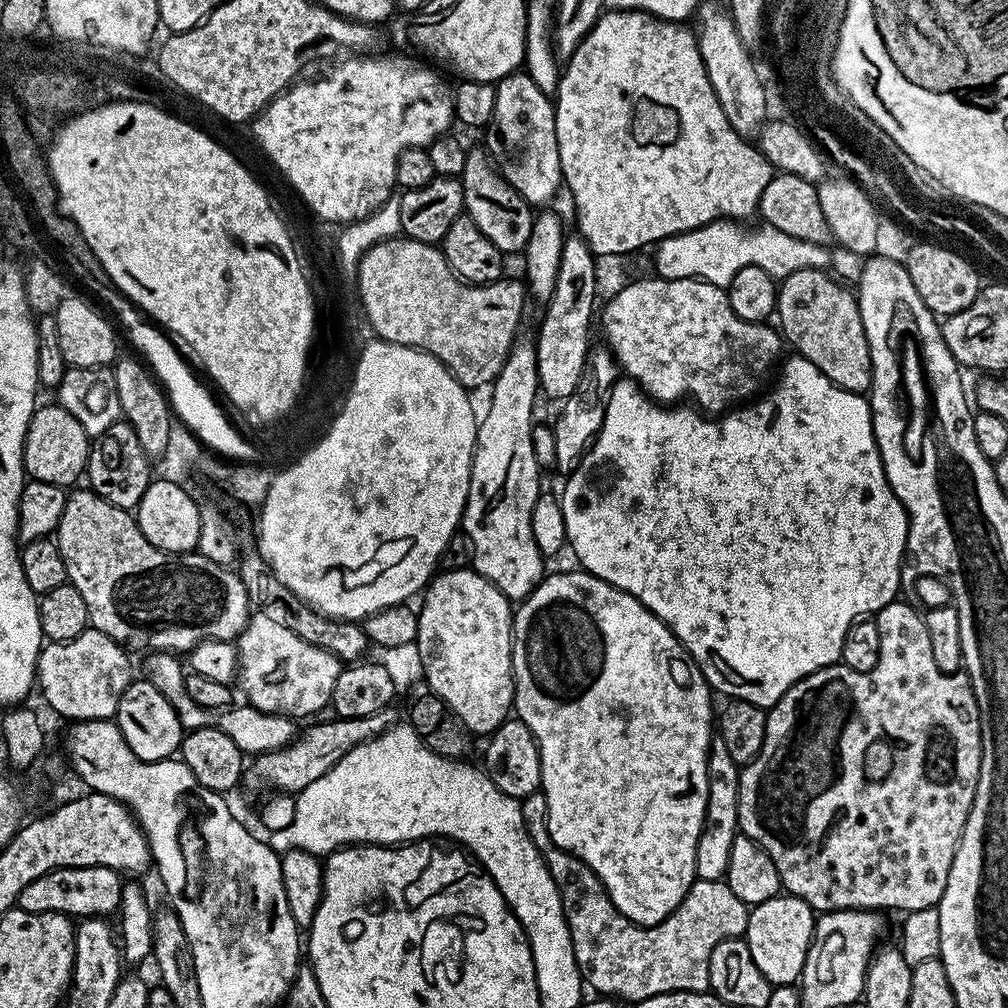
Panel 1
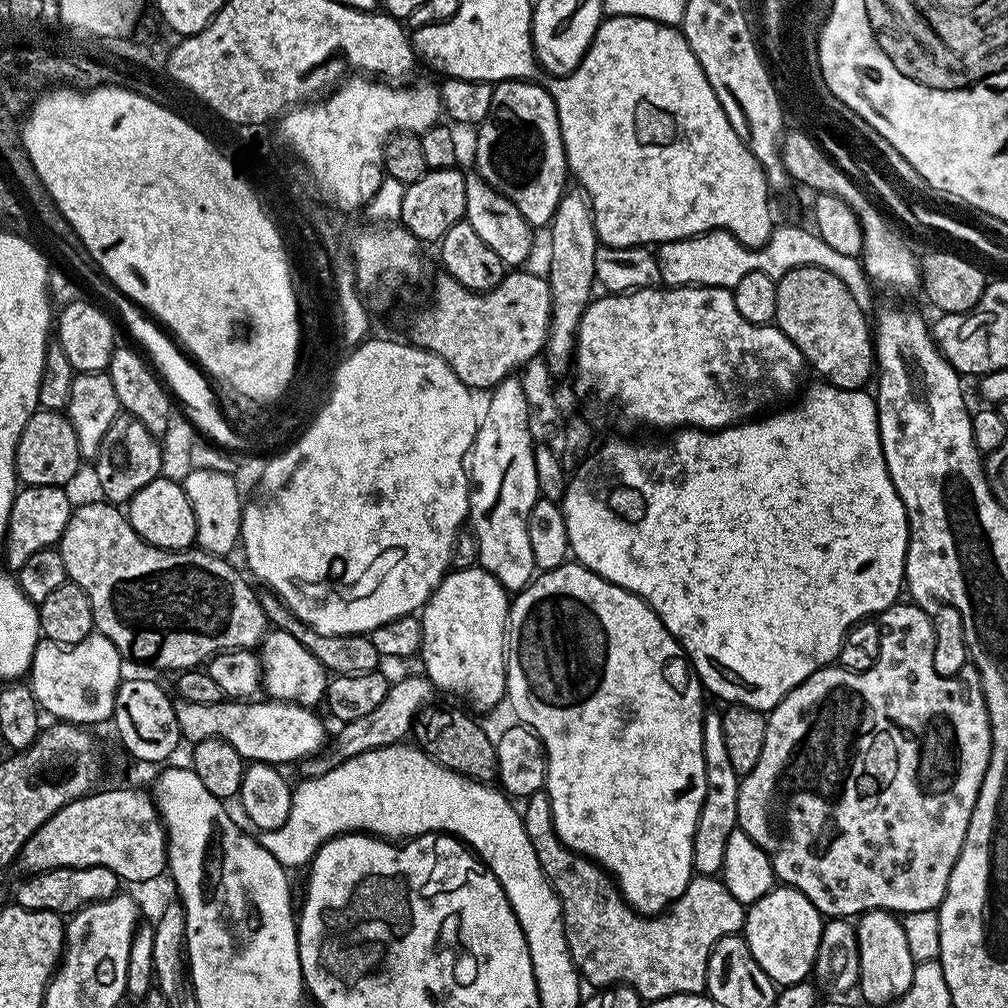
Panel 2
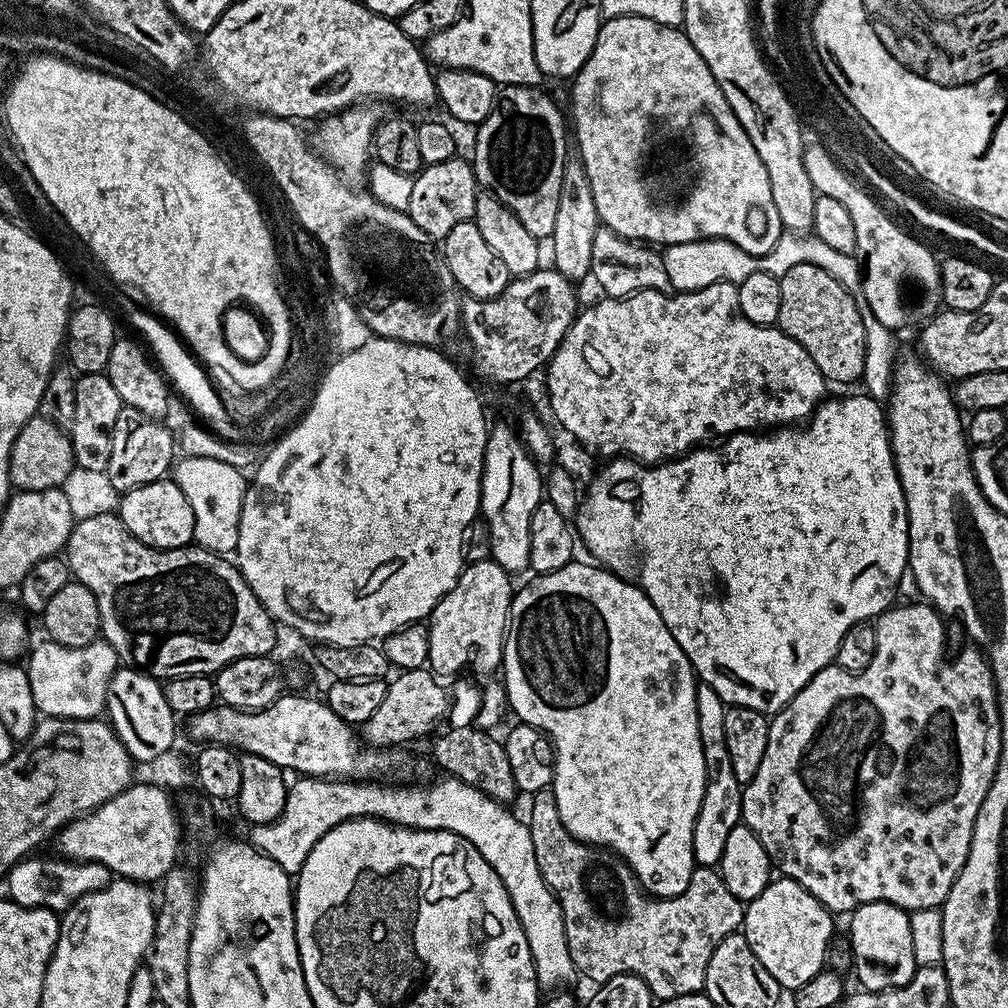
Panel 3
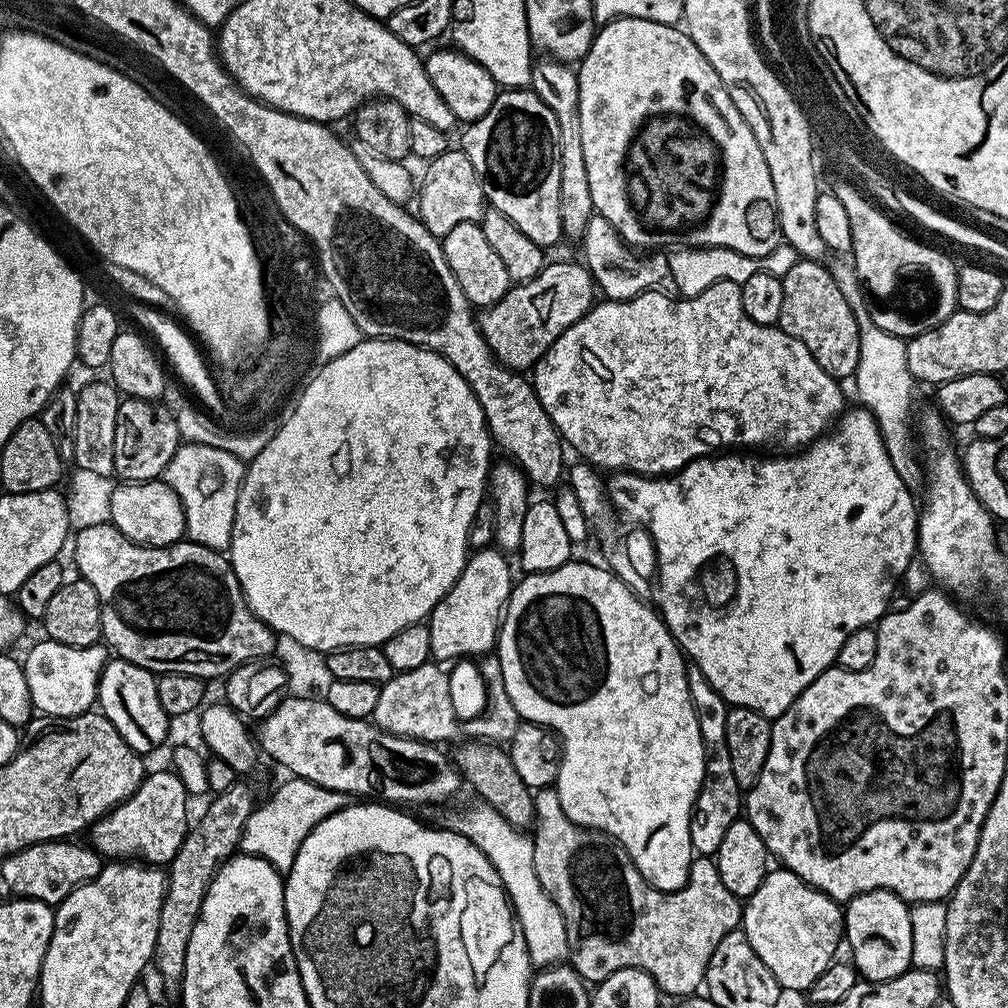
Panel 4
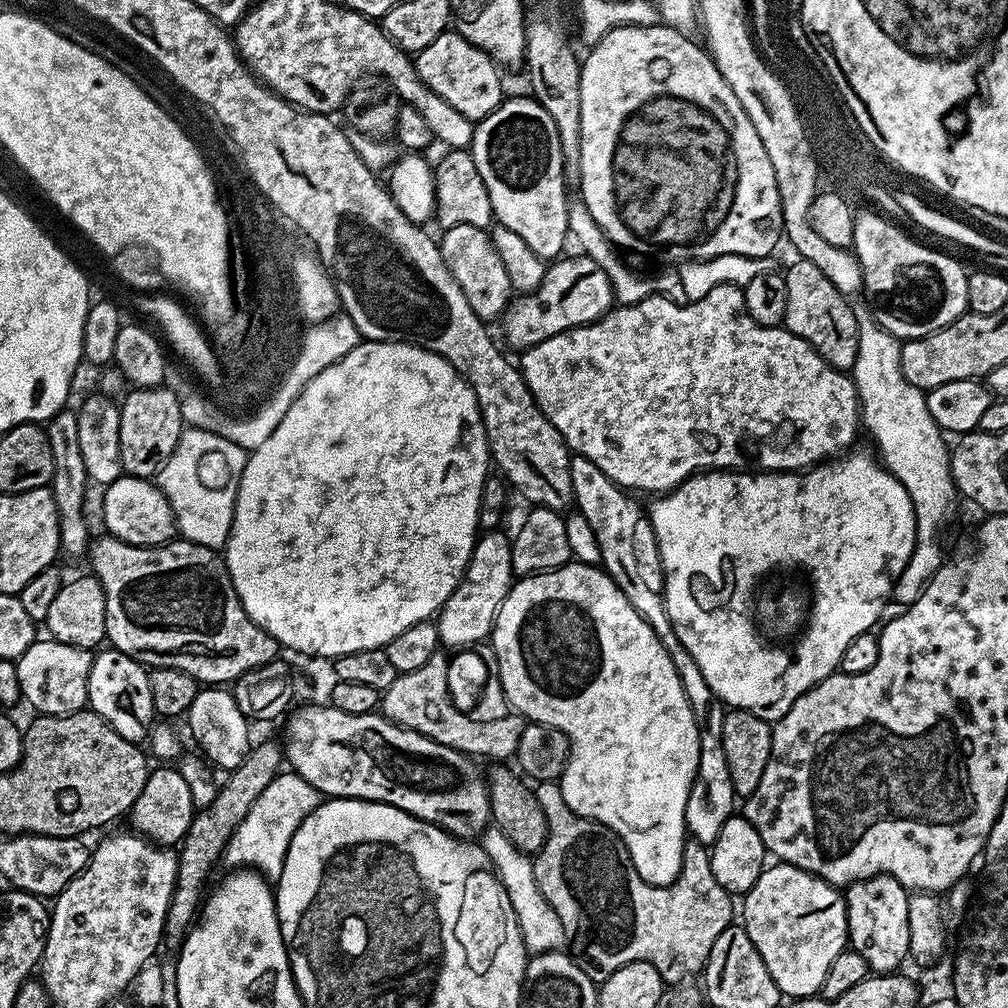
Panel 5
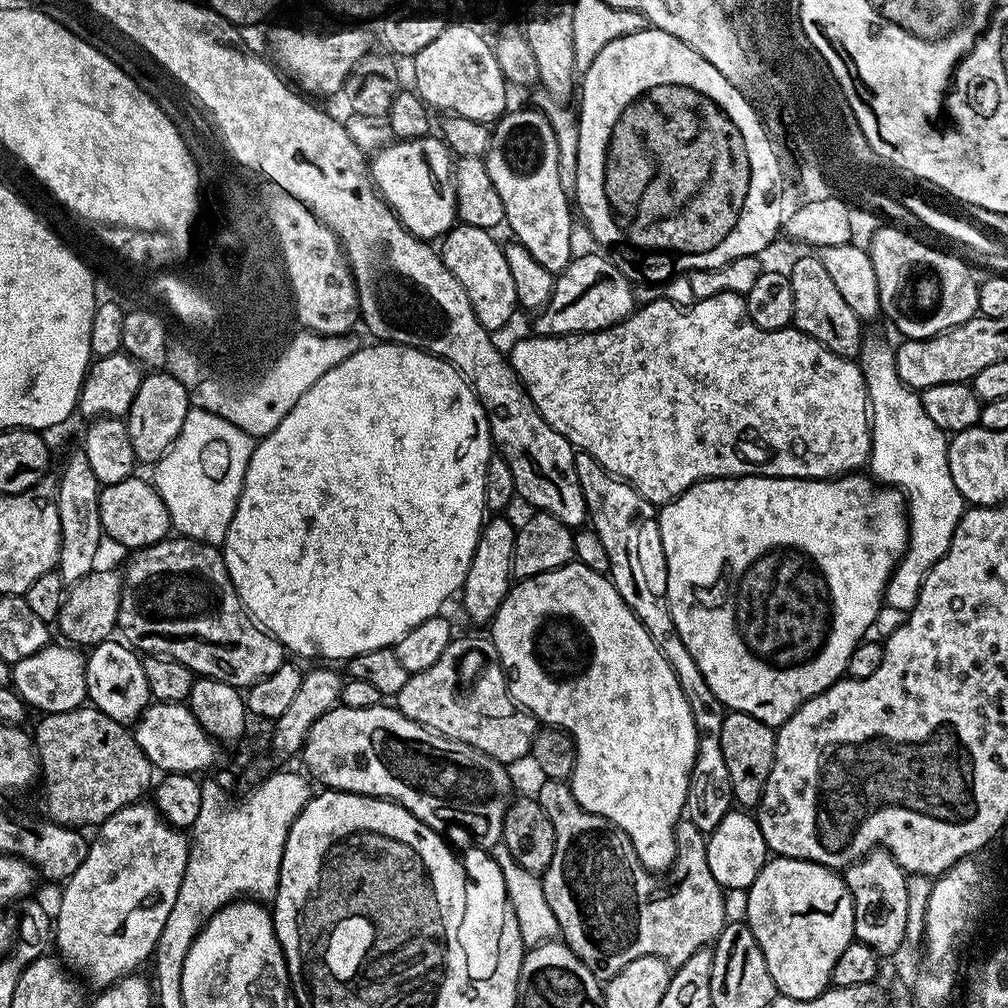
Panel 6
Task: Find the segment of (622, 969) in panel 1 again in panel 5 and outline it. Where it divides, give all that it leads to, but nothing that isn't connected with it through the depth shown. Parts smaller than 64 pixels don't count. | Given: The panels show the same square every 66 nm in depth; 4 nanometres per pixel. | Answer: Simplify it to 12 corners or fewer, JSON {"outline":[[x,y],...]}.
{"outline":[[559,783],[534,788],[532,860],[566,951],[602,982],[650,962],[699,973],[733,923],[710,852],[647,884]]}

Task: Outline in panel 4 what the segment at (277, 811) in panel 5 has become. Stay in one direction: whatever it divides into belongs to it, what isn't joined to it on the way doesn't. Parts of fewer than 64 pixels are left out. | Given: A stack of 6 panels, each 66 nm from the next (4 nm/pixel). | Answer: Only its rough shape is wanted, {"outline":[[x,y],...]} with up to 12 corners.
{"outline":[[288,778],[255,805],[239,851],[286,874],[343,792]]}

